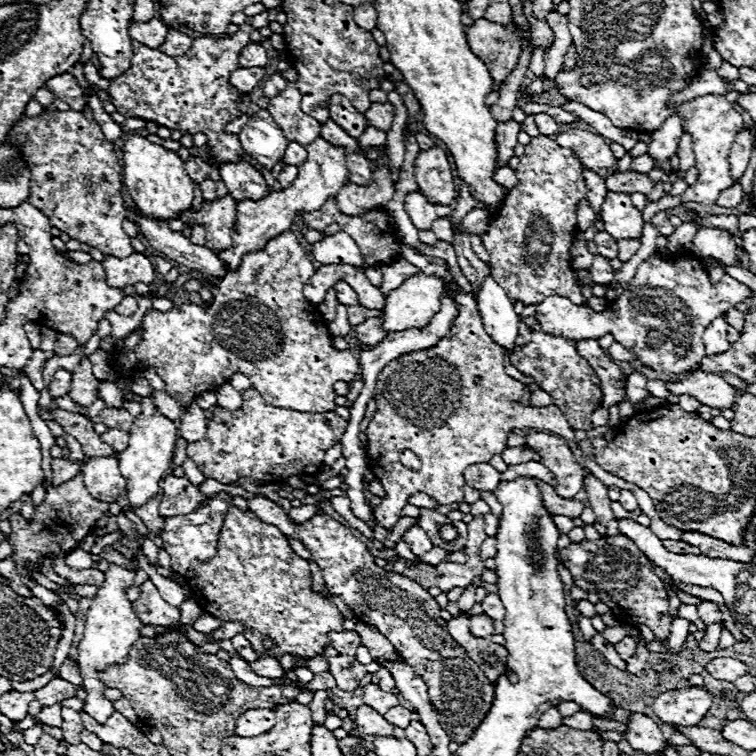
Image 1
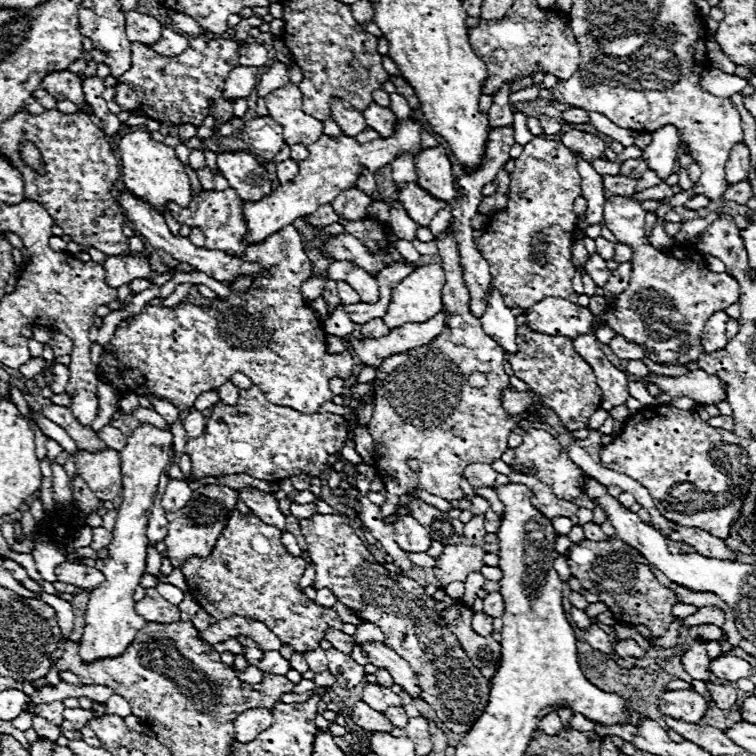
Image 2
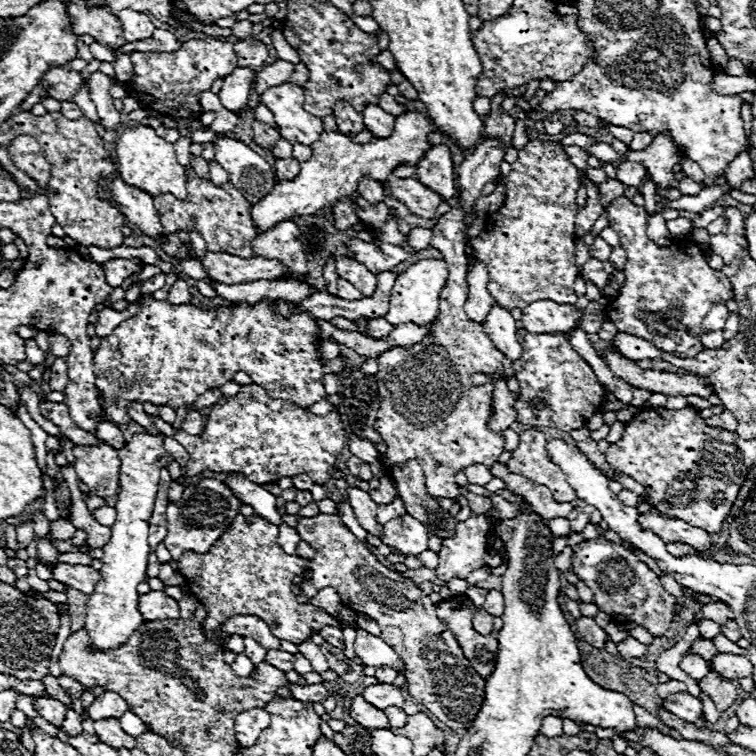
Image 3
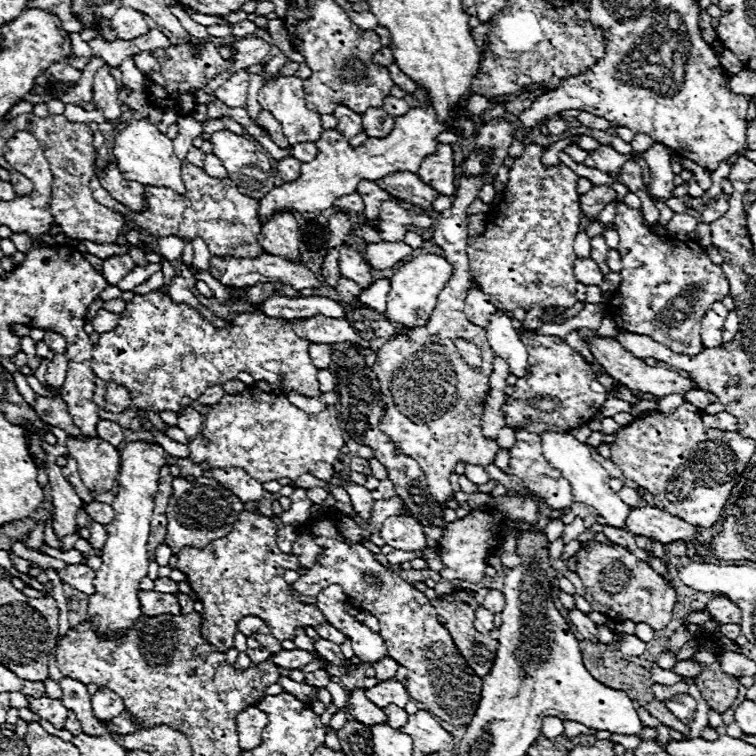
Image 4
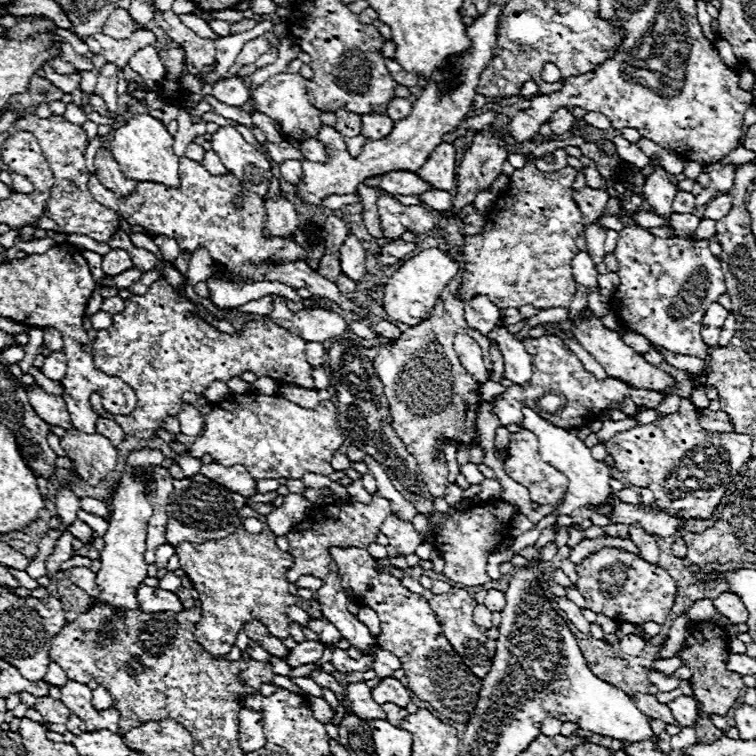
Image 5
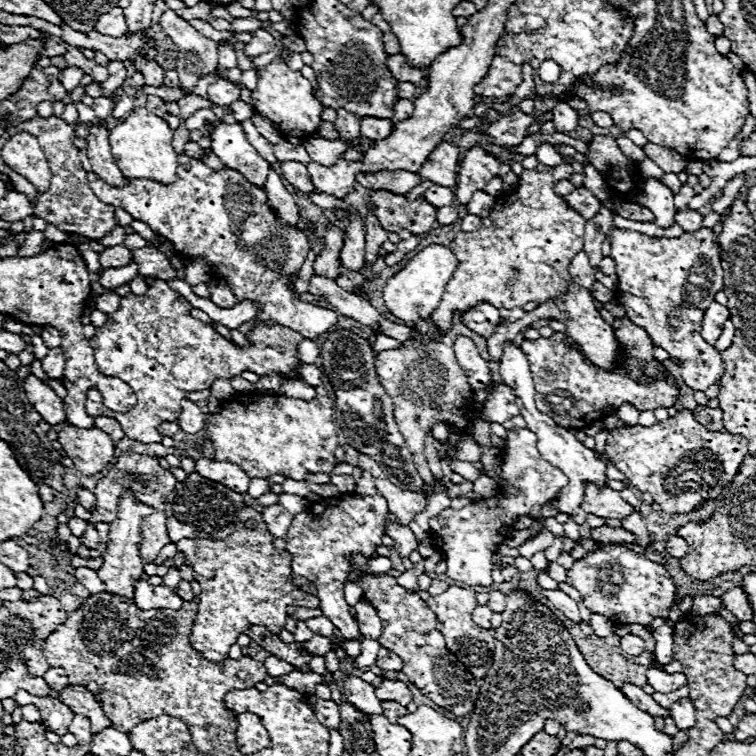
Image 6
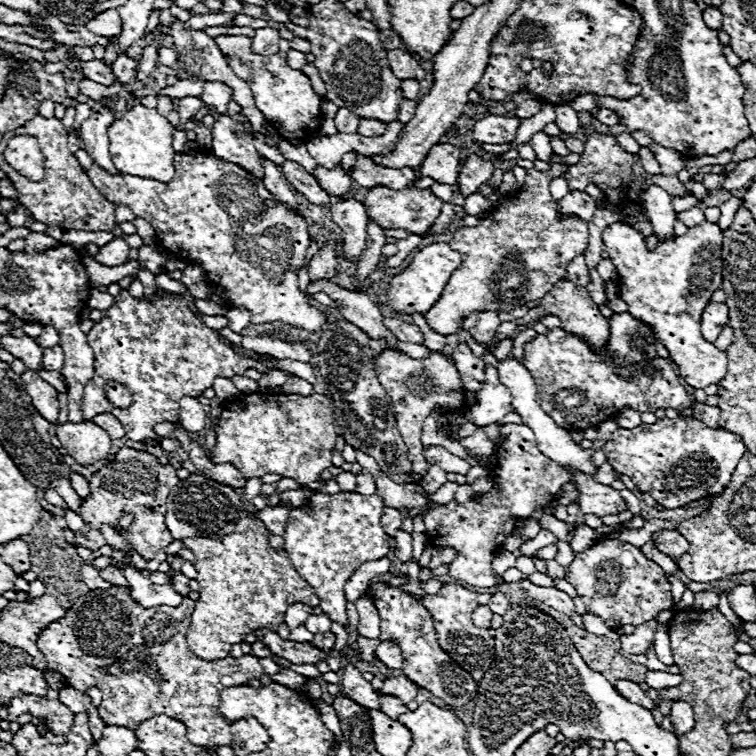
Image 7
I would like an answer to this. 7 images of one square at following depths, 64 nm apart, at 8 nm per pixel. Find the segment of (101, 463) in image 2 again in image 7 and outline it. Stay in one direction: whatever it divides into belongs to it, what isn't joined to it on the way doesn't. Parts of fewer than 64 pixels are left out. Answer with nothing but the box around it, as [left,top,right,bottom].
[56,422,112,464]

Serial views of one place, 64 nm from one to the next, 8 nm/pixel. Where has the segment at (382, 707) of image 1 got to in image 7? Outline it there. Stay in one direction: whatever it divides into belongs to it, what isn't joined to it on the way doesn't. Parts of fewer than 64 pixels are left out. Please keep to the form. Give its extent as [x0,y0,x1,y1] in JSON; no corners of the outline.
[380,676,418,704]

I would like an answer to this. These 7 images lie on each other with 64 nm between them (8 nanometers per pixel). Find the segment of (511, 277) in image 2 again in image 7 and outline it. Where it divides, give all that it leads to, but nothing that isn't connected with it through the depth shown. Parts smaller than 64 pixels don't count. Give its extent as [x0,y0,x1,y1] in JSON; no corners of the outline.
[424,164,588,336]

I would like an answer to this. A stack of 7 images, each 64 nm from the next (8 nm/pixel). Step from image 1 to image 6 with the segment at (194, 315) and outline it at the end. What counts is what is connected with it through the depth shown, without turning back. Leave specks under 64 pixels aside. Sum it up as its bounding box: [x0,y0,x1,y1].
[86,166,302,444]

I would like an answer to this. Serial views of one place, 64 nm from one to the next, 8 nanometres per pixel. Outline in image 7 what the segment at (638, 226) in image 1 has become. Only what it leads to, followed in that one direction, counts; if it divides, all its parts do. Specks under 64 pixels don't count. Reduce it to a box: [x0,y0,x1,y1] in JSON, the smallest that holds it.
[602,220,726,388]

